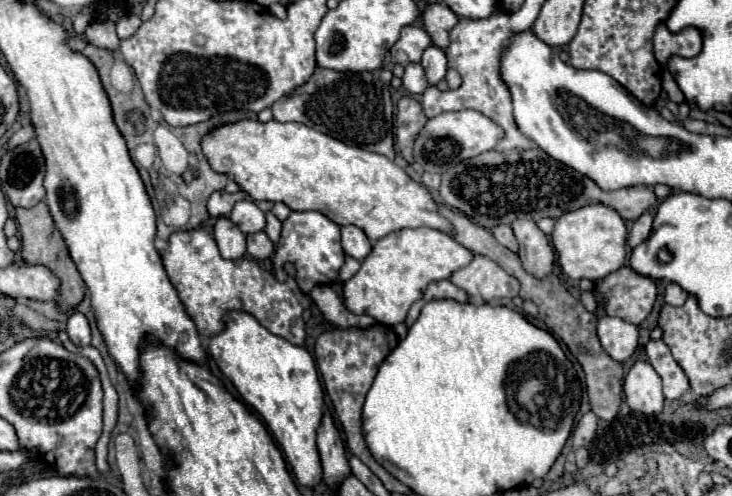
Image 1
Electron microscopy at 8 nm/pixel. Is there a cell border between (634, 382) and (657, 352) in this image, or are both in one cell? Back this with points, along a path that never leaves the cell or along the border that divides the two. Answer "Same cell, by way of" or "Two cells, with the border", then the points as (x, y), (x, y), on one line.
Two cells, with the border (647, 360), (648, 362), (650, 362), (650, 364), (652, 364), (654, 370), (658, 372), (660, 378), (662, 378), (663, 395), (665, 396), (667, 402)

